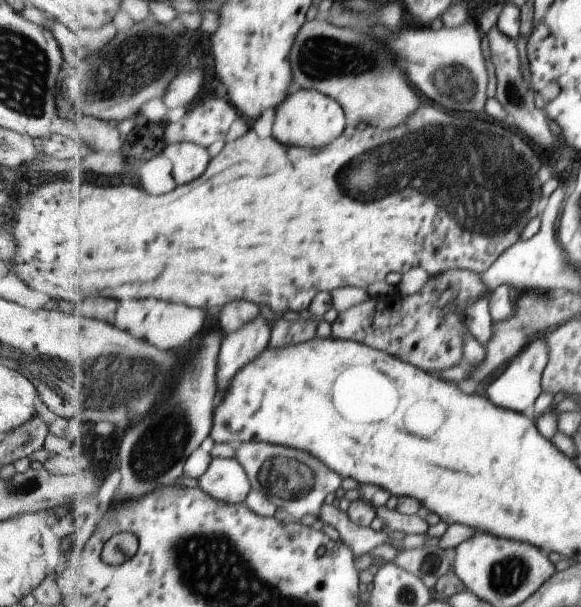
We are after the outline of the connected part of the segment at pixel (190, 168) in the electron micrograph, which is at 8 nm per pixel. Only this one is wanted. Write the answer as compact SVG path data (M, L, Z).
M193 142L167 144L163 155L173 164L173 175L179 185L199 179L212 160L208 148Z

